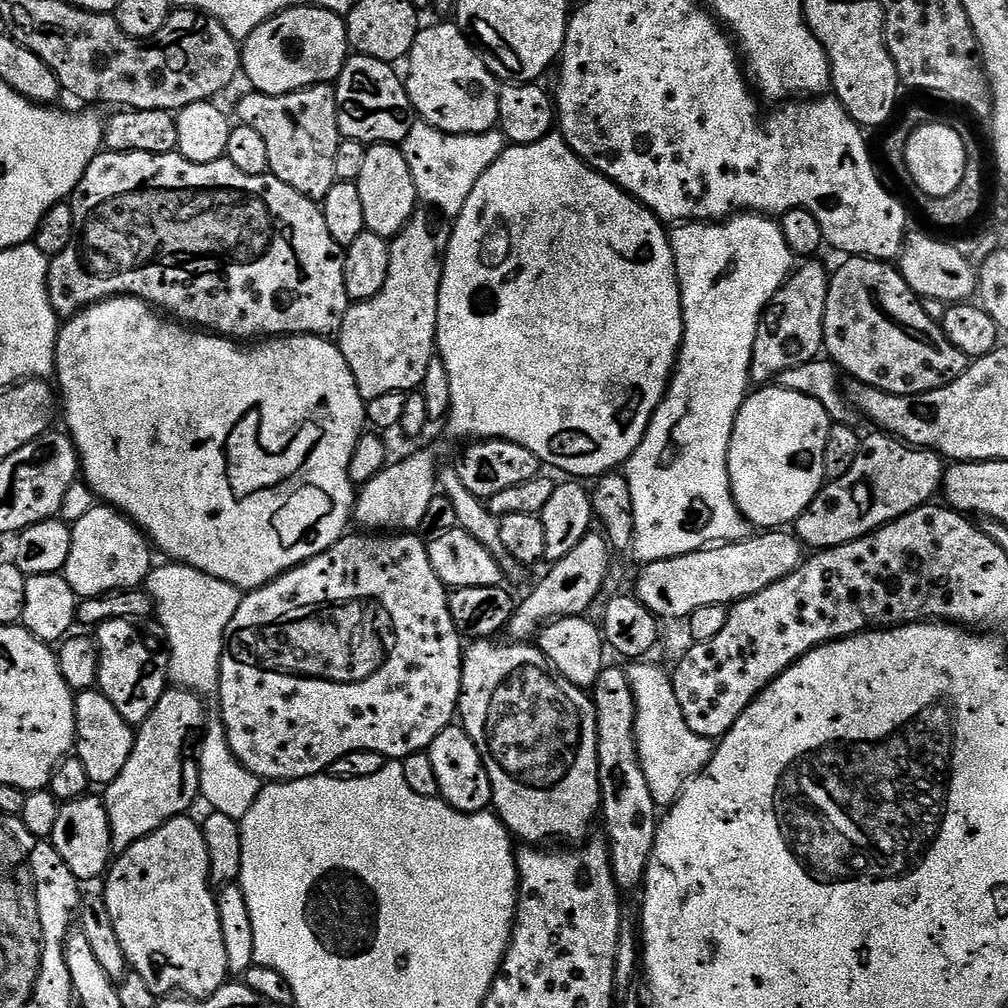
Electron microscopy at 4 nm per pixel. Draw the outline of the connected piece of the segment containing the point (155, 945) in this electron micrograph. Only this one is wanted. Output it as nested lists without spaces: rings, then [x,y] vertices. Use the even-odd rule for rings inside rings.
[[[188,814],[174,817],[146,838],[134,842],[134,846],[119,853],[106,873],[102,895],[106,910],[110,910],[110,918],[114,918],[114,931],[118,933],[118,942],[122,942],[129,969],[146,978],[146,986],[150,986],[157,997],[183,994],[193,1000],[205,1000],[224,987],[230,973],[214,885],[208,878],[210,858],[204,830],[190,817]]]

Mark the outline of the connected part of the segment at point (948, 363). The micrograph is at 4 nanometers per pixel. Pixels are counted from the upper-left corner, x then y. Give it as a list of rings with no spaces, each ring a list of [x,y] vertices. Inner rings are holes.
[[[854,256],[845,259],[845,264],[841,266],[837,272],[831,273],[828,281],[828,297],[826,298],[826,314],[824,315],[824,347],[823,351],[827,353],[830,360],[841,373],[846,374],[854,380],[861,380],[864,384],[874,386],[883,392],[890,394],[902,394],[903,396],[913,396],[919,392],[929,392],[935,388],[940,388],[944,384],[957,380],[964,369],[968,367],[969,357],[962,354],[962,350],[955,348],[950,341],[944,336],[944,329],[937,321],[930,318],[930,314],[926,314],[921,297],[916,296],[910,290],[910,286],[902,278],[902,274],[891,263],[882,260],[869,260],[866,256]]]

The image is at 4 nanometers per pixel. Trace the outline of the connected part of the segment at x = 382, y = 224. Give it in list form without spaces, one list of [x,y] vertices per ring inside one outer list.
[[[373,144],[367,149],[362,172],[354,181],[362,198],[362,214],[366,214],[365,229],[385,238],[396,236],[418,210],[418,197],[410,166],[406,166],[403,151],[395,144]]]

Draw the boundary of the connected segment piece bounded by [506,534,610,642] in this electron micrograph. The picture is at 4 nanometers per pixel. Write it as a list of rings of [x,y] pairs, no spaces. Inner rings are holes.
[[[589,534],[586,538],[582,538],[582,542],[578,542],[578,546],[570,550],[570,554],[566,554],[566,558],[555,561],[549,567],[552,569],[541,578],[540,585],[525,600],[521,599],[517,603],[516,613],[513,614],[512,621],[508,623],[506,629],[507,635],[512,635],[509,637],[513,641],[528,642],[539,637],[545,625],[553,620],[560,620],[564,616],[584,616],[587,608],[599,598],[600,591],[608,580],[608,552],[610,553],[610,545],[603,535]]]

